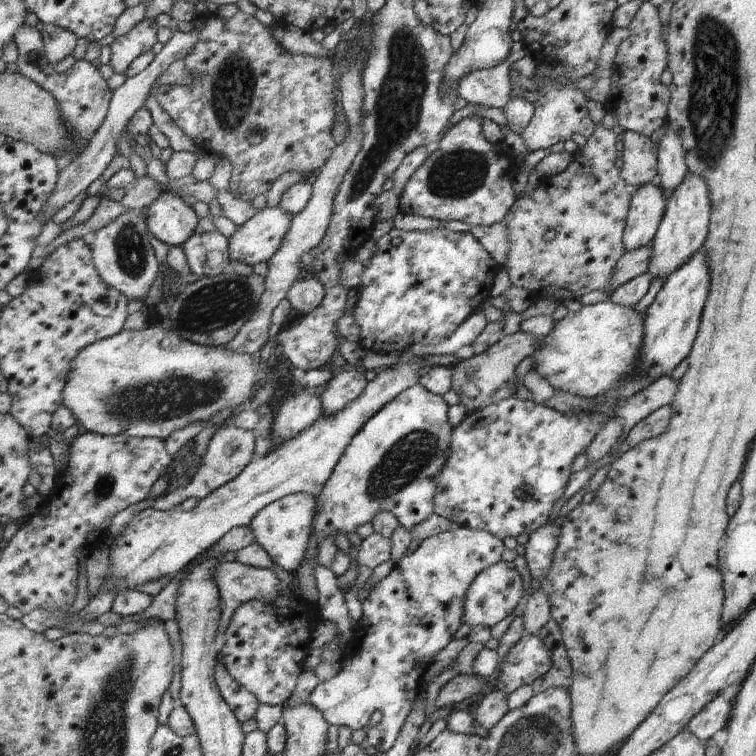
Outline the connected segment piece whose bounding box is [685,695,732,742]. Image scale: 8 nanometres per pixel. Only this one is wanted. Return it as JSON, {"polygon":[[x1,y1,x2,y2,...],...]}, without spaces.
{"polygon":[[730,695,717,696,707,703,686,724,685,730,689,731,697,740,711,739,711,736,725,728,731,710]]}

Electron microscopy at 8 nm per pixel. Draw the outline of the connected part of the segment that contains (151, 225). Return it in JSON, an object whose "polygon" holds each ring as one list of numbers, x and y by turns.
{"polygon":[[163,193,147,210,148,229,168,246,182,246,195,234,200,221,179,195]]}

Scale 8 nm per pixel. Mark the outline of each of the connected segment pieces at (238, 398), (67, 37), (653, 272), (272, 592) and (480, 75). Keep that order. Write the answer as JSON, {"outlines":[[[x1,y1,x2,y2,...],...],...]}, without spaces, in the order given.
{"outlines":[[[151,325,142,331,121,331,119,334,110,336,106,339,98,340,93,344,87,345,74,360,66,387,63,389,63,405,70,408,75,416,78,418,79,423,83,425,87,431,100,433,101,435,125,435,134,437,157,437,167,440,175,430,185,428,193,422,207,422,211,420,211,416,215,416,219,410,223,408,231,408,243,404,253,396,255,391,255,384,259,380,259,357,253,358,250,354,241,354,231,352,223,347,207,347,191,341,186,341,173,330,165,330,159,326]],[[43,24,41,34,45,43,43,53,53,66,60,67,65,60,70,60,78,38,74,32,57,25]],[[687,172,682,183,667,197,665,216,650,243,650,257,645,273,652,278,667,279,682,267,691,255,697,253,706,242,709,213,706,184,700,176]],[[235,560,218,567,216,583,222,594,222,622,217,638,219,650,225,643,224,634,236,608,255,599,272,604,283,593,279,578,273,570,249,566]],[[507,59,492,69,473,71,462,80,458,88,459,96,472,105,505,109,512,99,509,80,511,65,512,62]]]}

